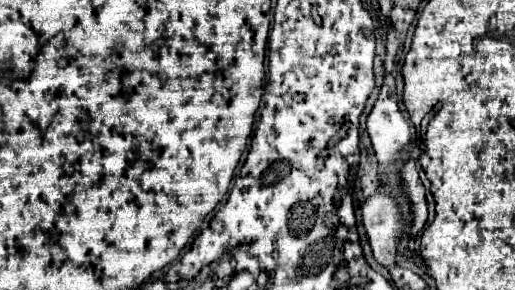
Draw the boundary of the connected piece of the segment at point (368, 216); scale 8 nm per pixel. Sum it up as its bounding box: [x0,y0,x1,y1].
[362,193,402,269]

